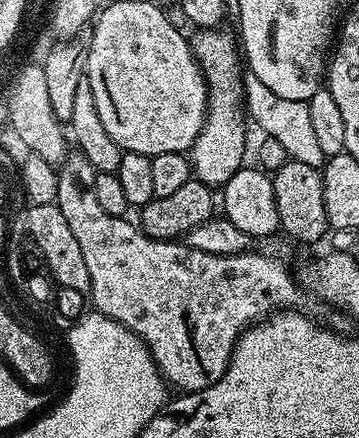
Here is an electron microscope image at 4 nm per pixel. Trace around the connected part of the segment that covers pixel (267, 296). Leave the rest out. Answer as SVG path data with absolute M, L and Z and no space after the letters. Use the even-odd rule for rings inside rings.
M79 153L69 154L58 167L58 193L56 207L70 224L74 237L82 249L86 270L90 273L90 298L99 314L118 321L133 331L148 347L161 375L177 392L195 393L214 385L226 373L232 350L243 331L261 322L273 313L297 306L301 288L292 280L288 267L272 255L263 255L253 249L237 255L202 253L184 241L152 239L127 218L106 213L98 205L94 193L94 165Z

